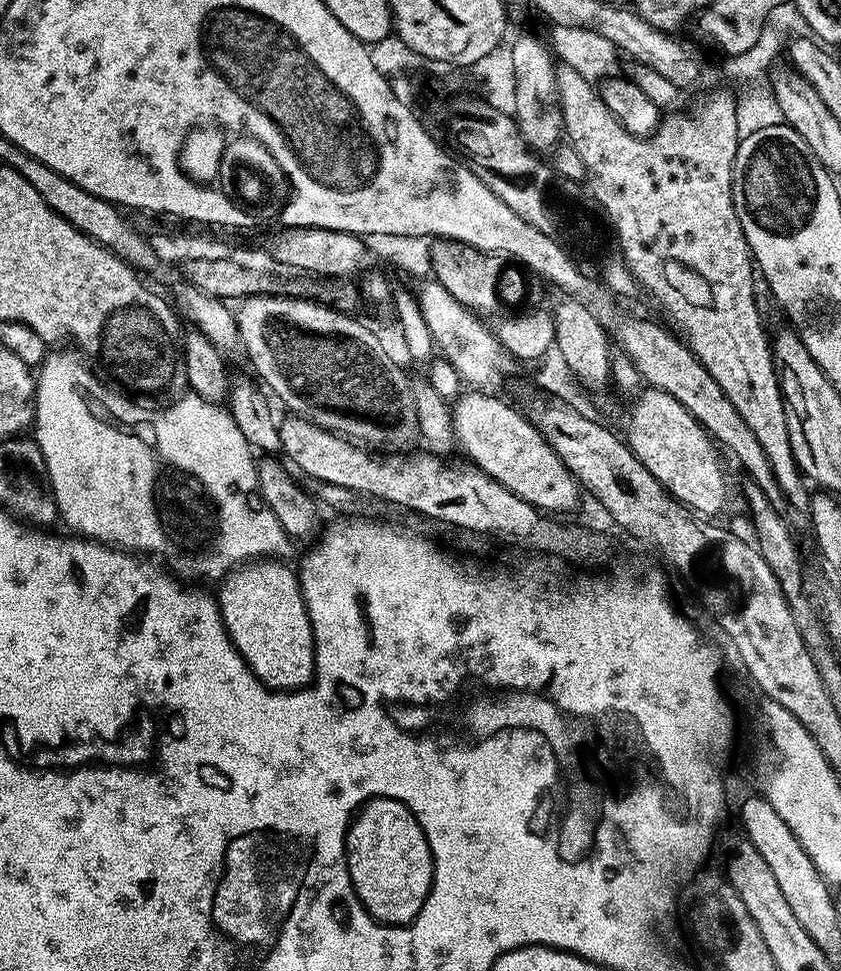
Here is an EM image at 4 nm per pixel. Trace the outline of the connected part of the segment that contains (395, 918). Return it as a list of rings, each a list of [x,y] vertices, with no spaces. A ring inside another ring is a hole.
[[[375,796],[352,817],[344,838],[348,873],[362,906],[381,924],[411,924],[432,889],[430,826],[418,806],[403,798]]]

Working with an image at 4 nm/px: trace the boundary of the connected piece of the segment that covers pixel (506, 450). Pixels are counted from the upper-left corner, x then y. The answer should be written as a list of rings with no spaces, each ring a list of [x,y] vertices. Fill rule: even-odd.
[[[468,390],[453,403],[452,424],[457,445],[466,449],[465,456],[484,473],[494,477],[516,496],[548,514],[564,514],[574,509],[582,488],[572,472],[542,438],[542,434],[523,413],[500,399],[499,395]]]

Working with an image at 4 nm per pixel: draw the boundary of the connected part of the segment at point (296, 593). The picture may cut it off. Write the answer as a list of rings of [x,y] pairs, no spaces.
[[[258,558],[232,569],[218,588],[217,604],[220,605],[224,628],[256,678],[275,691],[295,691],[307,687],[315,677],[315,648],[312,623],[305,608],[297,573],[293,569],[291,571],[283,561]]]

